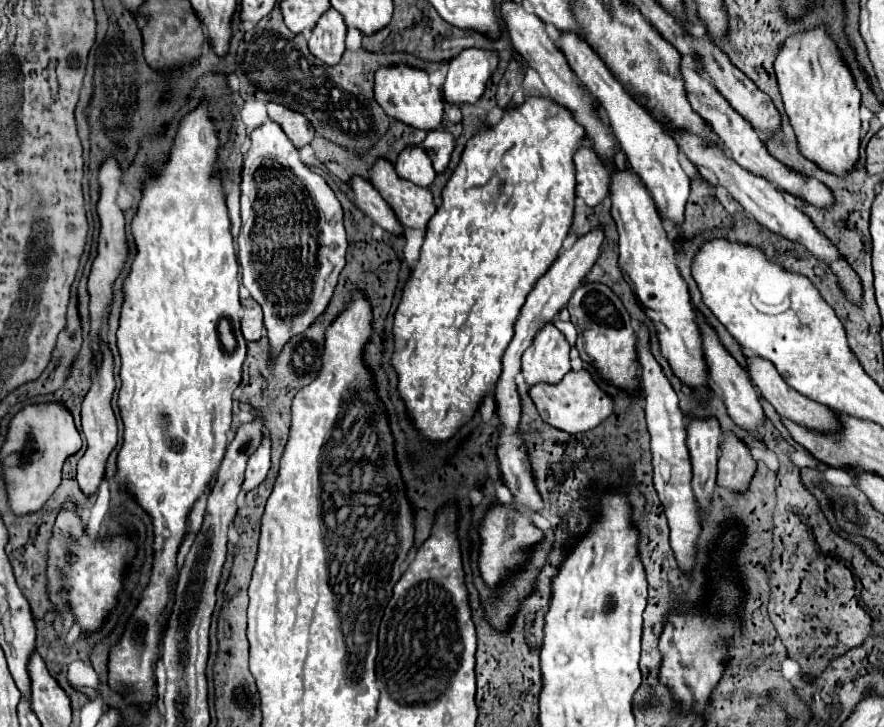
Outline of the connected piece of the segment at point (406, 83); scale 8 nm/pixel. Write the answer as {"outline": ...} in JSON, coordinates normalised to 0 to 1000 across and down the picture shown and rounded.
{"outline":[[[433,92],[424,103],[424,136],[436,150],[436,155],[463,175],[492,180],[499,175],[501,166],[501,147],[499,147],[499,128],[494,120],[488,120],[485,106],[481,98],[460,95],[460,92]]]}

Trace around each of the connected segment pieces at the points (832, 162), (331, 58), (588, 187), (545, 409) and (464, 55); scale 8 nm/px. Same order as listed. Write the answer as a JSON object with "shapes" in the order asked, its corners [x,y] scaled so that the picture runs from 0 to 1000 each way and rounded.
{"shapes":[[[[931,37],[913,43],[911,48],[897,48],[877,81],[877,100],[904,210],[936,238],[947,243],[960,241],[972,221],[974,128],[947,62]]],[[[374,10],[352,43],[350,70],[365,87],[381,89],[390,70],[390,45],[393,37],[388,32],[388,23]]],[[[664,197],[648,213],[648,227],[653,246],[650,257],[653,271],[657,271],[662,282],[673,285],[689,265],[691,235],[682,227],[682,221],[673,213],[673,208]]],[[[662,508],[655,513],[646,510],[628,530],[619,530],[619,527],[603,530],[598,535],[598,546],[603,549],[612,576],[617,582],[621,582],[623,587],[635,590],[644,598],[653,598],[653,596],[662,596],[662,593],[671,590],[673,585],[678,585],[682,576],[687,576],[693,568],[693,549],[680,538],[673,519]]],[[[521,70],[508,87],[506,111],[501,117],[501,136],[508,144],[537,142],[546,131],[549,114],[562,92],[562,84],[562,73],[558,70]]]]}

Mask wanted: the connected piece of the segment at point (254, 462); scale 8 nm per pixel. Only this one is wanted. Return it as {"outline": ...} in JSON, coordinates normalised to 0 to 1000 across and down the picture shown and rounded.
{"outline":[[[302,598],[298,601],[298,609],[293,612],[293,618],[288,620],[288,626],[284,626],[284,634],[279,637],[279,651],[277,651],[277,664],[275,664],[275,675],[286,675],[288,670],[293,670],[298,664],[298,659],[302,656],[302,648],[307,642],[307,631],[304,631],[304,620],[307,620],[307,609],[302,604]]]}

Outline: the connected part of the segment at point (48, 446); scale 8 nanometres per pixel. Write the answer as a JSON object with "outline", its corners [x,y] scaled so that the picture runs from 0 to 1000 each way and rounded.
{"outline":[[[31,557],[21,565],[8,596],[8,607],[1,618],[1,640],[8,656],[10,695],[19,708],[44,703],[46,695],[69,667],[69,642],[76,629],[92,618],[92,601],[85,590],[80,568],[67,557]]]}

